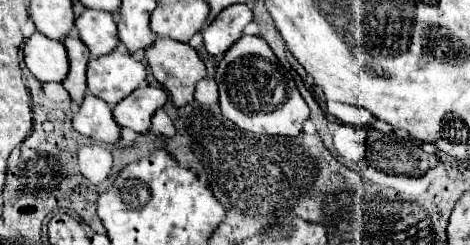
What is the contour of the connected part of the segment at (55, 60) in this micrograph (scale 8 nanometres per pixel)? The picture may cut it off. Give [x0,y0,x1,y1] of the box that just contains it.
[24,33,68,83]

